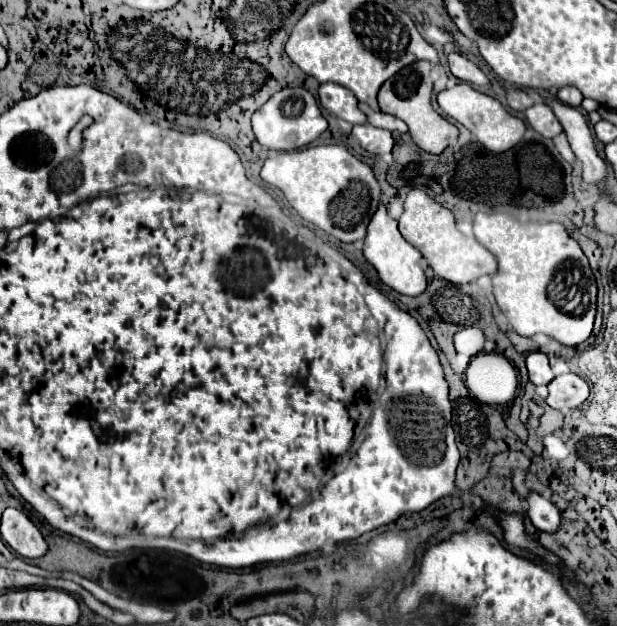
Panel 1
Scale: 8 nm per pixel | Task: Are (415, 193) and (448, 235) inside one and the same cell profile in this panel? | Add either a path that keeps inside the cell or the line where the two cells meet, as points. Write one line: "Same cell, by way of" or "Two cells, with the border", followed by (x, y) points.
Same cell, by way of (430, 216)

